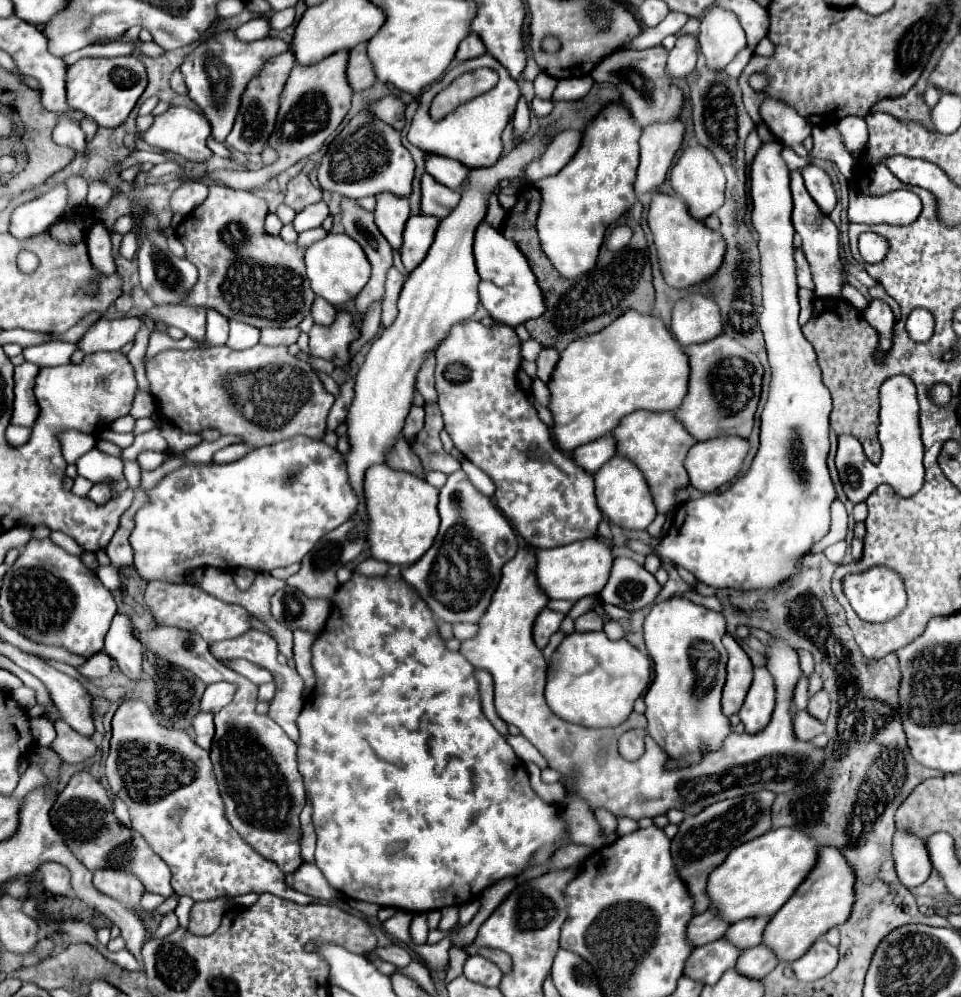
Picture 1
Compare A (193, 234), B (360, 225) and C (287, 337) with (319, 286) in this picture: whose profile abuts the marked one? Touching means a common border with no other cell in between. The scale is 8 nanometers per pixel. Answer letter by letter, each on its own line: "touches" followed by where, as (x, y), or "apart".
A: touches (306, 274)
B: touches (364, 254)
C: apart

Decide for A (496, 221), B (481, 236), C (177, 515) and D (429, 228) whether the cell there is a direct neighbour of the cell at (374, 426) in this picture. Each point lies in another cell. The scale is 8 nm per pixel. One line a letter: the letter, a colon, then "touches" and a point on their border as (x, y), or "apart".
A: touches (486, 205)
B: touches (475, 262)
C: touches (352, 484)
D: touches (430, 246)

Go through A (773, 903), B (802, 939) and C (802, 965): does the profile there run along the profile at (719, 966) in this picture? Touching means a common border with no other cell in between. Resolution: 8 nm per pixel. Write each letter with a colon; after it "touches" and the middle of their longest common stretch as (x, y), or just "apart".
A: apart
B: apart
C: apart

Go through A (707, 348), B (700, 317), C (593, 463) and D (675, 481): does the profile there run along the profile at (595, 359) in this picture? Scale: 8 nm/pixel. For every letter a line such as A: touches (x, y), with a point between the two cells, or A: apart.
A: touches (687, 377)
B: touches (673, 336)
C: touches (589, 442)
D: touches (639, 410)

